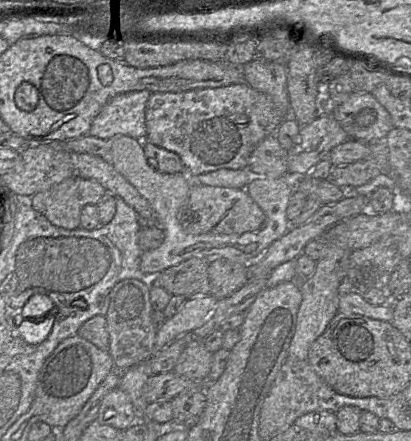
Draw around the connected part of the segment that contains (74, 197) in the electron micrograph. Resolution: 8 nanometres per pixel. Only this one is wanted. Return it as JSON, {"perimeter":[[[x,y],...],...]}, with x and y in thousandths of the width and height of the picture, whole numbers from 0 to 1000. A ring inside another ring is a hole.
{"perimeter":[[[178,397],[119,431],[75,444],[75,465],[129,510],[185,519],[200,472],[236,463],[255,435],[236,410]]]}

